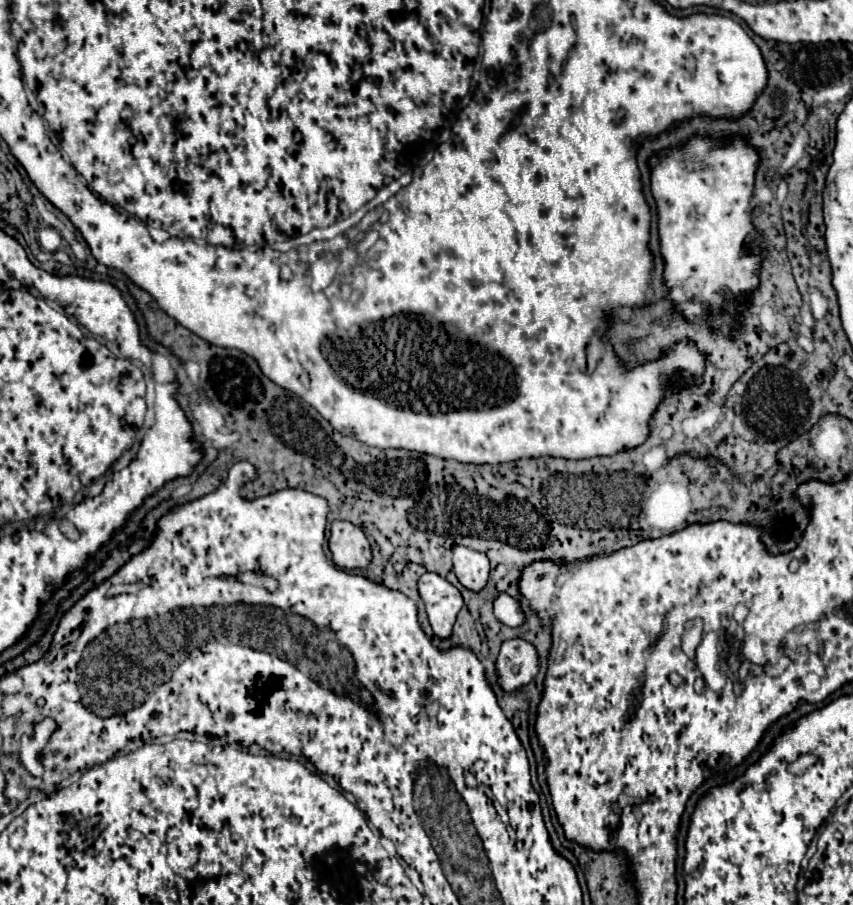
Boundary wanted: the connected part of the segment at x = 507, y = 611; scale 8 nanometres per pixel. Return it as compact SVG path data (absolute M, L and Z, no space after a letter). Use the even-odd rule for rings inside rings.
M502 592L500 596L496 596L496 600L494 600L494 614L498 614L498 620L502 624L512 626L512 628L524 624L524 612L522 612L520 600L512 598L506 592Z

